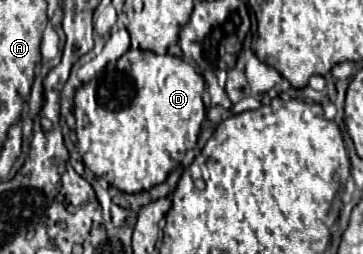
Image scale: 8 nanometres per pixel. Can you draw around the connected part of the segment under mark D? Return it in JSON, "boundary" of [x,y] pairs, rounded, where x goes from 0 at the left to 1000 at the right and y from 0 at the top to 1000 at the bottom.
{"boundary":[[[353,197],[336,228],[303,244],[259,315],[215,346],[204,378],[209,575],[231,654],[270,701],[287,701],[303,732],[353,764],[446,724],[501,638],[507,606],[540,575],[551,496],[567,472],[556,362],[562,307],[501,228],[468,213],[435,220],[402,197]]]}

